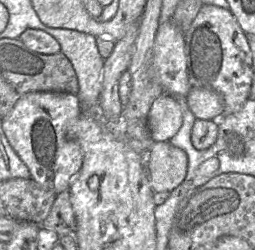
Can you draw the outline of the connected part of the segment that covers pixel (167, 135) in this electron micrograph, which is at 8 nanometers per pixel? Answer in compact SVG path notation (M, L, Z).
M169 94L156 98L148 113L148 126L154 142L170 141L183 124L180 105Z

